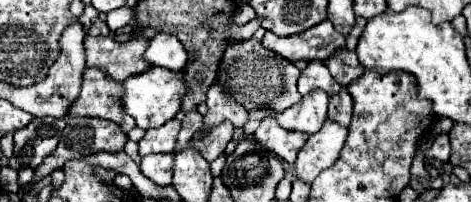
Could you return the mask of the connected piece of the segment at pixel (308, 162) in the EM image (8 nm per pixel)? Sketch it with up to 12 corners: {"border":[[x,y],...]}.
{"border":[[326,120],[298,152],[298,178],[314,182],[338,160],[346,128]]}

